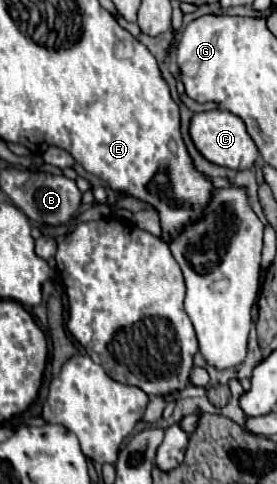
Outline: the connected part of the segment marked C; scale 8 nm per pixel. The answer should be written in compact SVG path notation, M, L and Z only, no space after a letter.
M212 109L212 111L196 113L190 121L190 137L196 145L196 149L210 163L226 167L226 169L234 169L234 171L250 169L254 165L254 161L258 159L258 149L256 149L252 137L248 135L244 121L226 109Z

